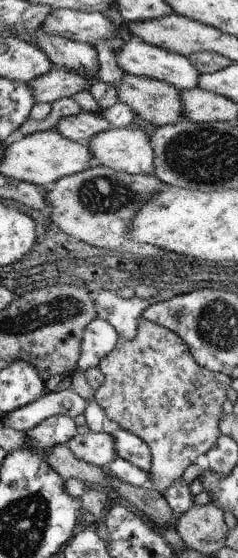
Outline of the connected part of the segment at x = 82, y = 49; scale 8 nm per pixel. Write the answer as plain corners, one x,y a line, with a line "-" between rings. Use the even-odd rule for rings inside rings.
42,26
37,30
37,33
39,37
38,46
49,57
53,66
80,73
91,81
95,79
97,82
99,80
97,51
89,43
61,38
58,34
48,35
42,30

